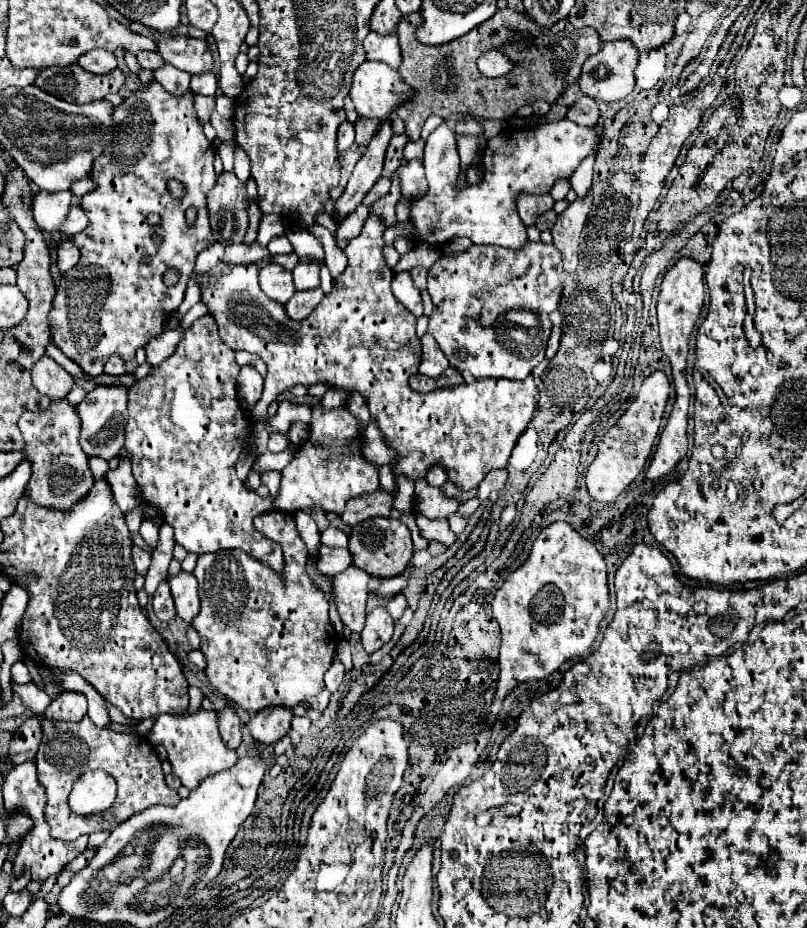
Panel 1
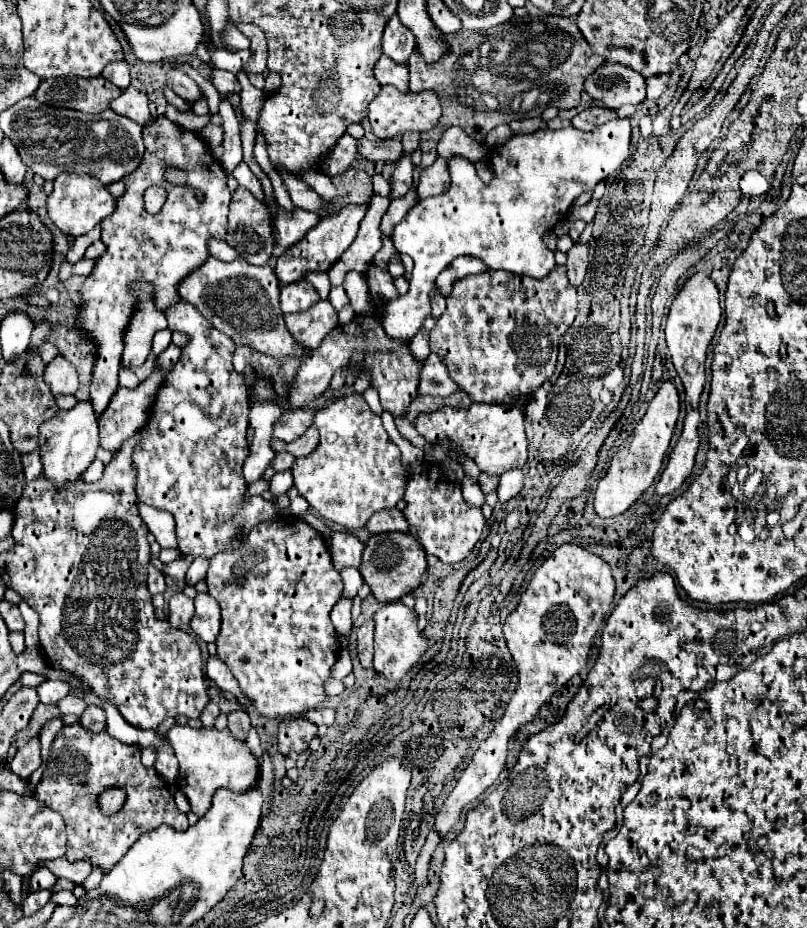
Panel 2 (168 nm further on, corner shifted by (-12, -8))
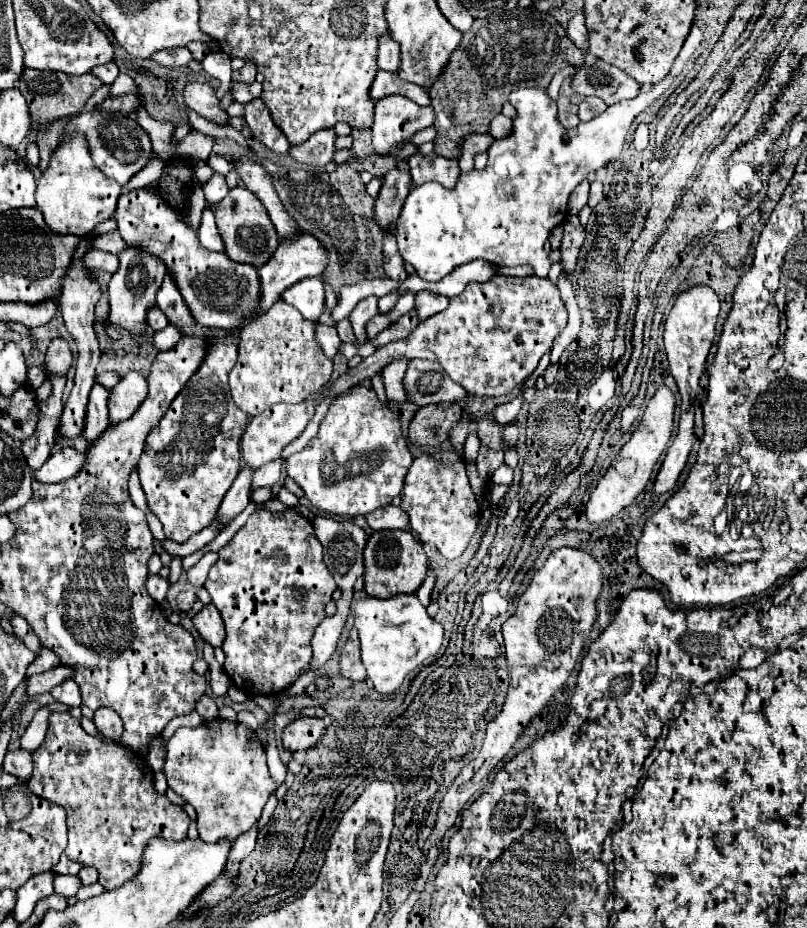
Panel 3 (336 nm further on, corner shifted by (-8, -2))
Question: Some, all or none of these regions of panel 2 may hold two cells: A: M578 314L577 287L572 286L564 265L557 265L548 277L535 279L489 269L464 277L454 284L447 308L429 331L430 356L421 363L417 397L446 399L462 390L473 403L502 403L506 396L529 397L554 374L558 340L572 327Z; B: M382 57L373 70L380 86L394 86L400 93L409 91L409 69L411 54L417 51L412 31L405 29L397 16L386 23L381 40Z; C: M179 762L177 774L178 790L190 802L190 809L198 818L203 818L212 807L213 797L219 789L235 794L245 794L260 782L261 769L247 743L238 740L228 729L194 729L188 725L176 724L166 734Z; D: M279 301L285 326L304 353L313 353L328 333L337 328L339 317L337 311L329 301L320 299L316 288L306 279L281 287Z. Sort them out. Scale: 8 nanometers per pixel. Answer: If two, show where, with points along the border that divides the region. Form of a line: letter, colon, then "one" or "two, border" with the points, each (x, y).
A: two, border (431, 353), (434, 353), (444, 363), (448, 376), (459, 389)
B: two, border (383, 55), (398, 64), (406, 65)
C: one
D: two, border (321, 301), (301, 311), (283, 314)

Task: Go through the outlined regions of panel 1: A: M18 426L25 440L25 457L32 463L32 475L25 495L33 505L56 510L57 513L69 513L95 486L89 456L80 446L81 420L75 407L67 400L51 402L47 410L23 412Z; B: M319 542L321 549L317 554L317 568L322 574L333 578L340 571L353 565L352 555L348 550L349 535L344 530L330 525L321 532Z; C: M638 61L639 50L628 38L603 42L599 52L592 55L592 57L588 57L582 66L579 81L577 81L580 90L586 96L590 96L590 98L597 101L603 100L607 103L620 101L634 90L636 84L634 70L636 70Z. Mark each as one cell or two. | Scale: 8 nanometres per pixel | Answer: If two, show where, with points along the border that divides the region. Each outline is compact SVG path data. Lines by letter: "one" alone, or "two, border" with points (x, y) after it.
A: one
B: two, border (321, 545), (334, 547), (347, 548)
C: one

